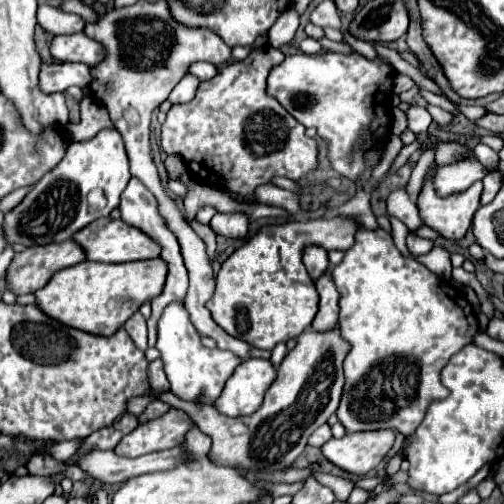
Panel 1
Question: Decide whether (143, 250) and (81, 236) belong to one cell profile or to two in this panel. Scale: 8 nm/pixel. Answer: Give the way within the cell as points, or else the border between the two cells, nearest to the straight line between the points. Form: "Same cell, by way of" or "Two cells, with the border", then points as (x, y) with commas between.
Same cell, by way of (129, 242), (118, 242)

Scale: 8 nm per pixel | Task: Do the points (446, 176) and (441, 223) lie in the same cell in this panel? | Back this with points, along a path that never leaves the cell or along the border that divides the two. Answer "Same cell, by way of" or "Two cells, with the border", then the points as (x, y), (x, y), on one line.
Two cells, with the border (430, 172), (430, 183), (433, 185), (434, 193), (437, 193), (438, 197), (449, 197), (451, 194), (466, 192), (475, 182), (482, 181)

